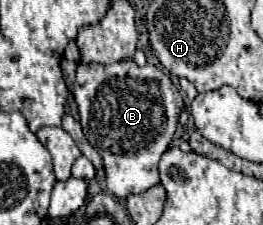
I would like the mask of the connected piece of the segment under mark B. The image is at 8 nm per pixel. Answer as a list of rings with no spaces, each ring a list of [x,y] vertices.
[[[133,59],[109,65],[79,65],[73,95],[85,137],[105,163],[107,189],[125,199],[157,185],[157,163],[167,151],[183,111],[183,97],[169,75],[149,63],[139,67]]]

